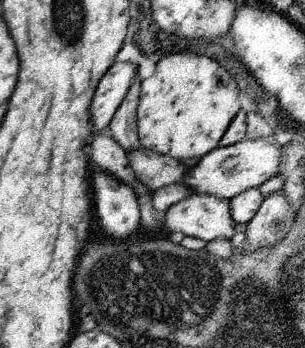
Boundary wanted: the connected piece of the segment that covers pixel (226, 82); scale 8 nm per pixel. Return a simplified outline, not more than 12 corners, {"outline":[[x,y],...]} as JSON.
{"outline":[[164,56],[138,84],[140,148],[218,148],[238,90],[214,60]]}

